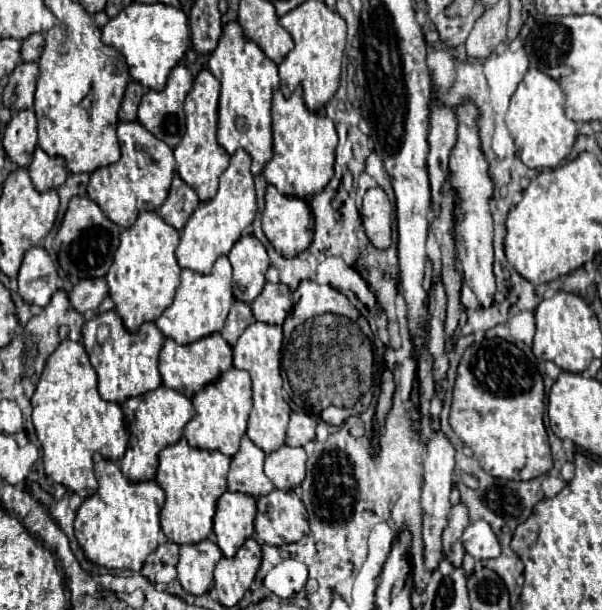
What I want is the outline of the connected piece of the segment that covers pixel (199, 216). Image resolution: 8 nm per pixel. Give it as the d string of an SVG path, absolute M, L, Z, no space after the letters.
M237 150L231 156L229 168L219 178L219 192L213 200L201 202L199 208L191 214L189 222L181 232L181 244L175 252L181 268L189 268L199 274L209 274L215 260L221 254L229 254L233 244L245 234L257 214L255 202L255 186L251 174L251 156L245 150Z

